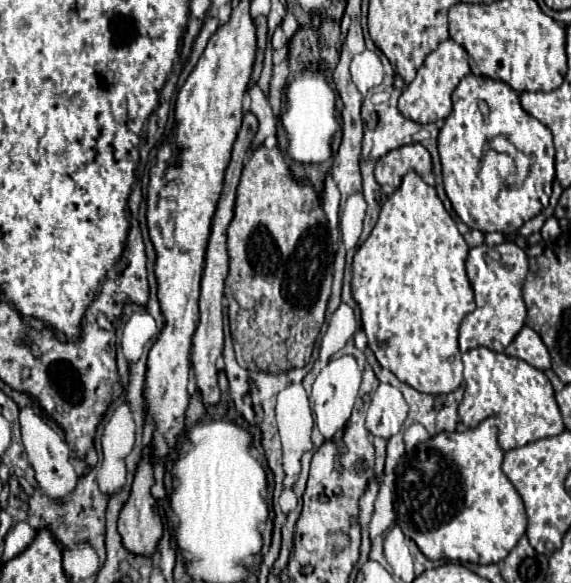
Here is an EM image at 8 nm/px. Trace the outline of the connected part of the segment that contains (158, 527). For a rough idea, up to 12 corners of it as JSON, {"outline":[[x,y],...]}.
{"outline":[[151,449],[119,515],[123,547],[151,557],[163,535]]}

